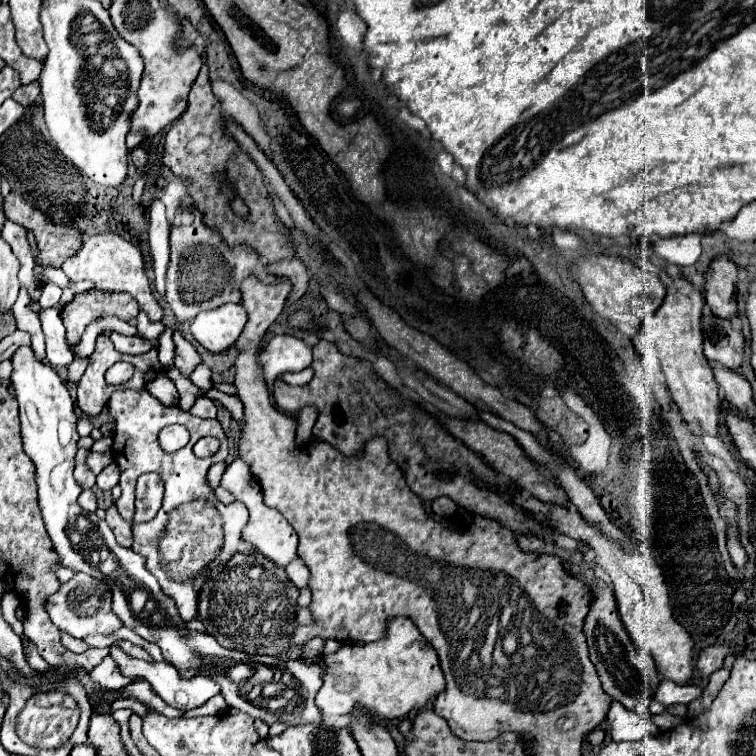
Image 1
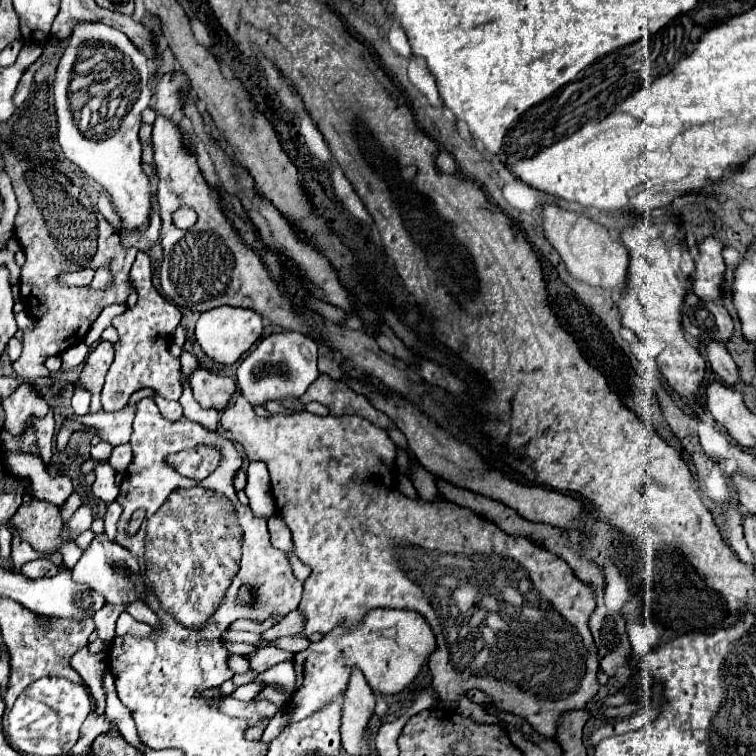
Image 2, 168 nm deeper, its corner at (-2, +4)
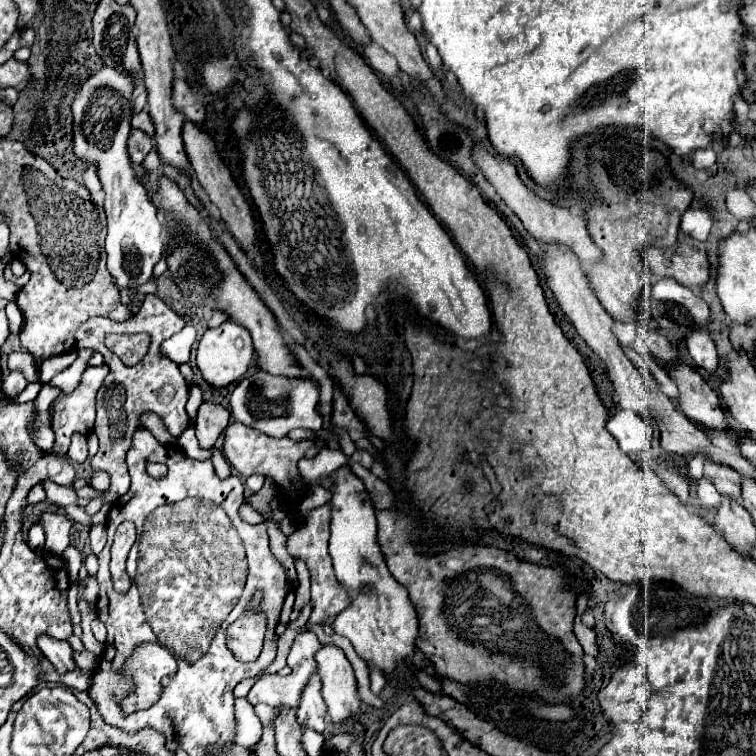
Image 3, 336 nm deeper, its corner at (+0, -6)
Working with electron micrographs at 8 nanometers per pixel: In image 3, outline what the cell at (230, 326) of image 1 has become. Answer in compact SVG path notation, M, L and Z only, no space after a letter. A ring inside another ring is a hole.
M224 321L216 329L206 329L206 333L202 335L198 349L196 349L198 369L200 369L202 377L214 387L226 387L228 383L240 379L248 371L252 361L254 361L252 337L246 331L246 327L240 327L234 321Z

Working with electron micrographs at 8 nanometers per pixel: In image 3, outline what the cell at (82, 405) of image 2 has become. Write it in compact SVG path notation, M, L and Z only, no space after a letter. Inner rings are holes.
M74 433L74 437L72 437L72 445L70 445L70 449L68 449L68 457L70 459L74 459L74 461L78 461L78 463L82 463L82 461L86 461L86 457L88 457L88 451L86 451L86 437L84 435L76 435Z

